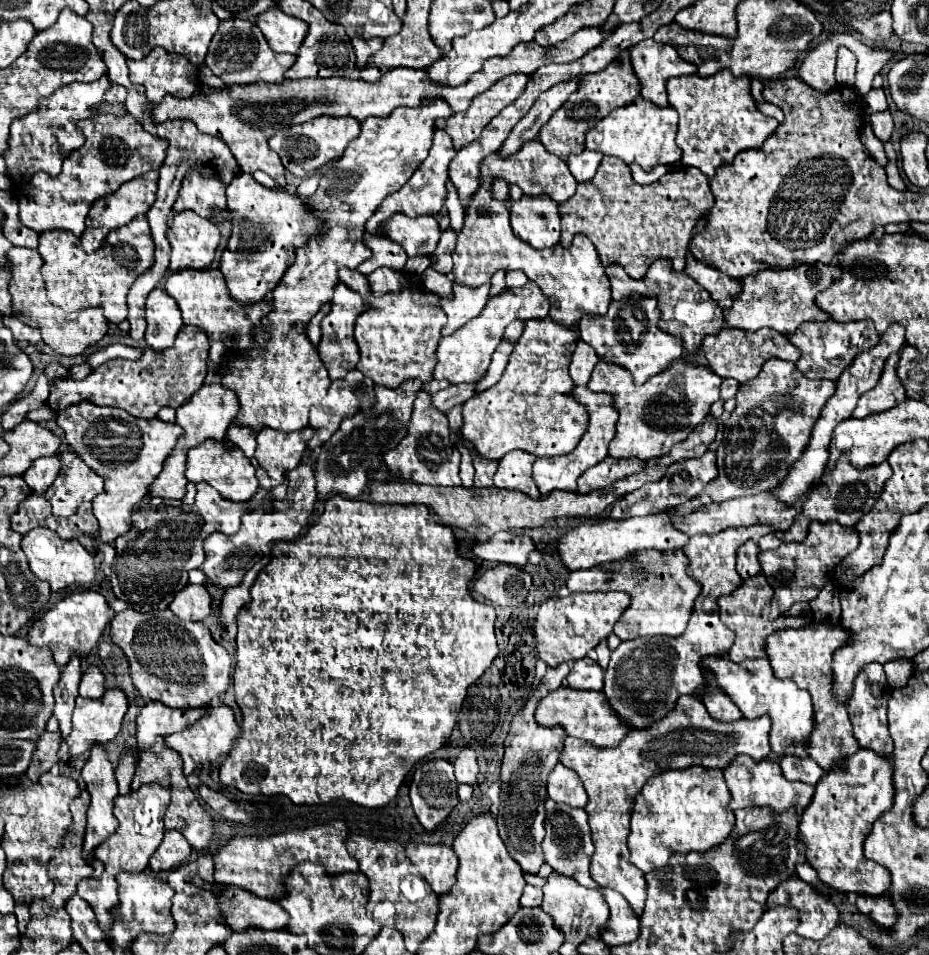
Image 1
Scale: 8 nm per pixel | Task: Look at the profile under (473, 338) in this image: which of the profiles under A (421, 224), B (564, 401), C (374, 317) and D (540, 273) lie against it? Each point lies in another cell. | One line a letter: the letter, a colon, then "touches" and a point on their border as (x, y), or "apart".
A: apart
B: touches (536, 318)
C: touches (436, 357)
D: touches (543, 294)

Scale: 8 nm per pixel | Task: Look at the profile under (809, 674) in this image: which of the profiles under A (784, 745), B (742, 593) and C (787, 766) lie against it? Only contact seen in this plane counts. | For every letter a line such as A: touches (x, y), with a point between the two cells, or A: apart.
A: touches (799, 688)
B: touches (766, 642)
C: touches (817, 763)

